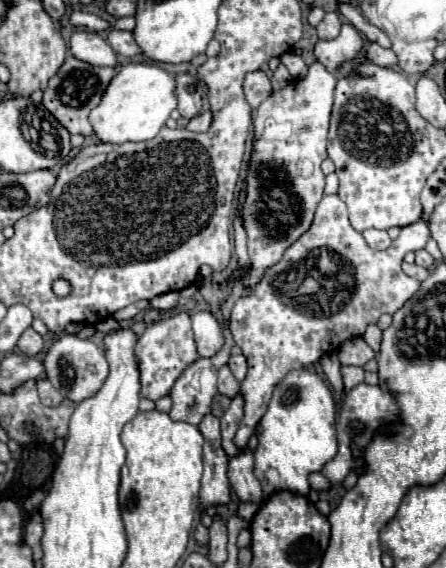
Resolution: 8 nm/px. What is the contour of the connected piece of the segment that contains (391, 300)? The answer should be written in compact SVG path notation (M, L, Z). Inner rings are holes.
M325 195L317 207L315 219L309 227L309 231L305 231L291 247L287 247L285 255L281 257L279 263L275 263L273 267L269 267L269 271L265 271L265 275L261 277L261 281L253 287L253 293L247 297L241 297L233 311L231 311L231 319L229 319L229 329L231 335L235 339L235 345L241 347L247 363L249 363L249 371L245 381L241 383L241 395L245 401L245 417L243 417L243 425L247 429L239 429L235 435L235 443L239 449L243 449L249 441L249 437L255 433L257 423L261 421L261 417L267 411L267 403L271 399L271 393L275 389L277 383L283 381L283 377L293 371L293 369L305 369L309 365L315 365L321 355L329 351L335 351L343 341L351 339L351 337L363 337L367 325L377 323L377 319L383 313L393 315L399 307L405 305L405 301L415 295L419 291L419 281L407 277L401 269L403 257L407 251L411 249L423 249L425 243L429 239L429 227L427 223L421 219L419 223L413 223L409 227L401 229L401 235L391 243L389 249L385 251L373 251L363 235L359 231L355 231L347 219L347 207L345 203L339 199L339 195ZM325 257L327 265L321 265L321 259ZM317 267L331 267L331 271L343 271L343 279L335 275L329 277L329 287L323 287L317 279L313 281L313 291L305 291L305 285L313 275L311 271L319 273Z

